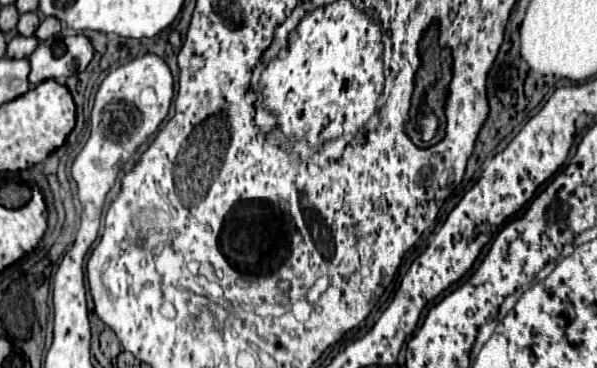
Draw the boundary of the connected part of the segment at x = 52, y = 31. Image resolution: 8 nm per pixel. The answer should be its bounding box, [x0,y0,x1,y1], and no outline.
[36,18,60,40]

